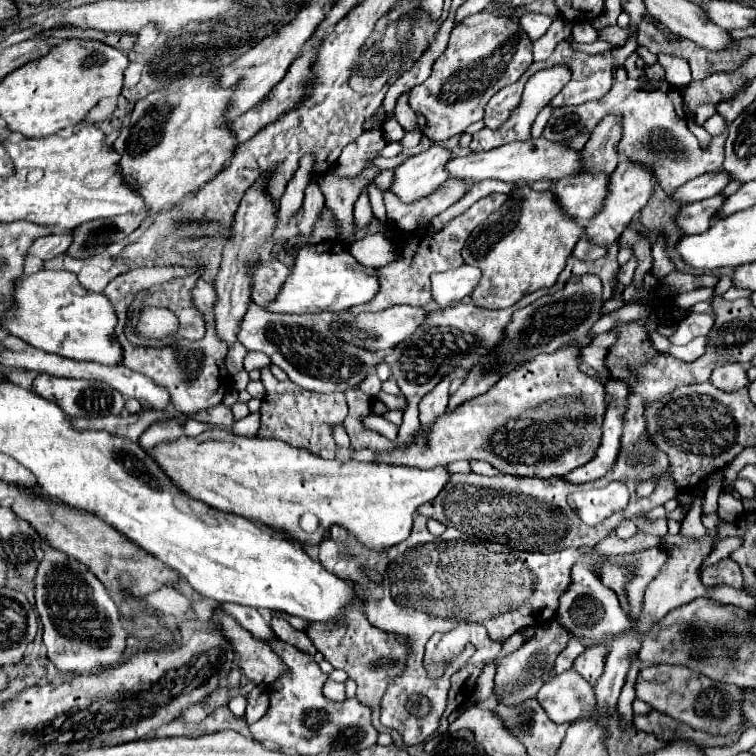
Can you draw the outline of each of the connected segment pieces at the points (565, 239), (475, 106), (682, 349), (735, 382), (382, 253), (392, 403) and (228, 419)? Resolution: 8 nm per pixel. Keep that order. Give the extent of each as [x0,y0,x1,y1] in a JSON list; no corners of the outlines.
[[462,185,584,309],[410,11,532,141],[668,337,706,361],[710,363,748,393],[348,235,396,269],[378,393,408,411],[192,403,234,427]]

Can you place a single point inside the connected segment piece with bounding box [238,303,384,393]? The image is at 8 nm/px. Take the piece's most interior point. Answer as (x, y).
(305, 346)

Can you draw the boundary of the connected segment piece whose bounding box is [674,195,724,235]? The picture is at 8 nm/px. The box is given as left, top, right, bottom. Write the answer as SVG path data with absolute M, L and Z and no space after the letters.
M714 195L710 199L698 201L698 203L688 203L682 205L680 211L674 215L674 223L678 225L678 229L684 235L692 235L692 233L702 233L710 227L712 217L716 213L716 209L724 203L722 195Z

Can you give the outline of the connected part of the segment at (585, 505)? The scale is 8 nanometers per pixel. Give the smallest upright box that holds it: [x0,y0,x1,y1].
[568,482,628,525]

